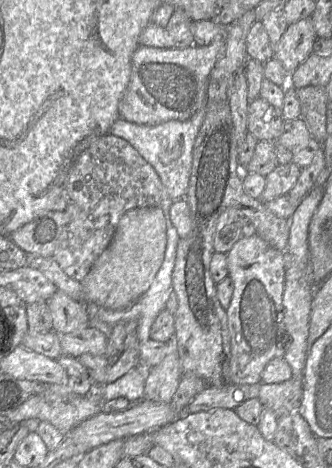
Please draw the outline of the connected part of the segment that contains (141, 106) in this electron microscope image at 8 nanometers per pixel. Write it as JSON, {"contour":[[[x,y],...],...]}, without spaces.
{"contour":[[[225,37],[209,45],[186,48],[156,48],[139,45],[131,57],[131,76],[119,102],[120,117],[141,125],[190,119],[207,101],[210,74],[226,47]]]}

